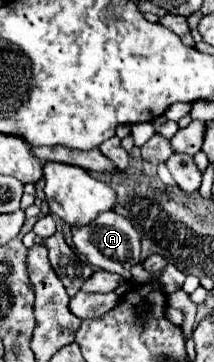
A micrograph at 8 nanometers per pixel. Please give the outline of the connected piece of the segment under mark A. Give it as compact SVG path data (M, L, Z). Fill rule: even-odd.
M103 212L93 224L87 224L83 228L73 228L73 242L93 268L119 272L121 276L129 278L131 266L139 264L139 252L141 252L139 234L133 228L133 224L123 216L119 216L117 212Z

